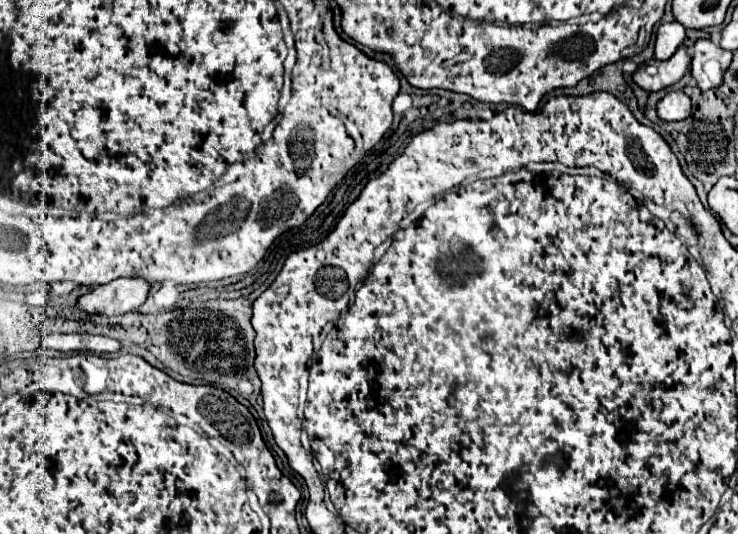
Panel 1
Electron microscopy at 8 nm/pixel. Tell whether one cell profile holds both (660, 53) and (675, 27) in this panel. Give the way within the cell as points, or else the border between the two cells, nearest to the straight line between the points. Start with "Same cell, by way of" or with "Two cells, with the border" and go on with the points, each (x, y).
Same cell, by way of (664, 38)

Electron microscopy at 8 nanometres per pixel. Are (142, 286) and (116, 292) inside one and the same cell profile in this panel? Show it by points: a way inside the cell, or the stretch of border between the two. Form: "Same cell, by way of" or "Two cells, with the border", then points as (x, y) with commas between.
Same cell, by way of (129, 293)

